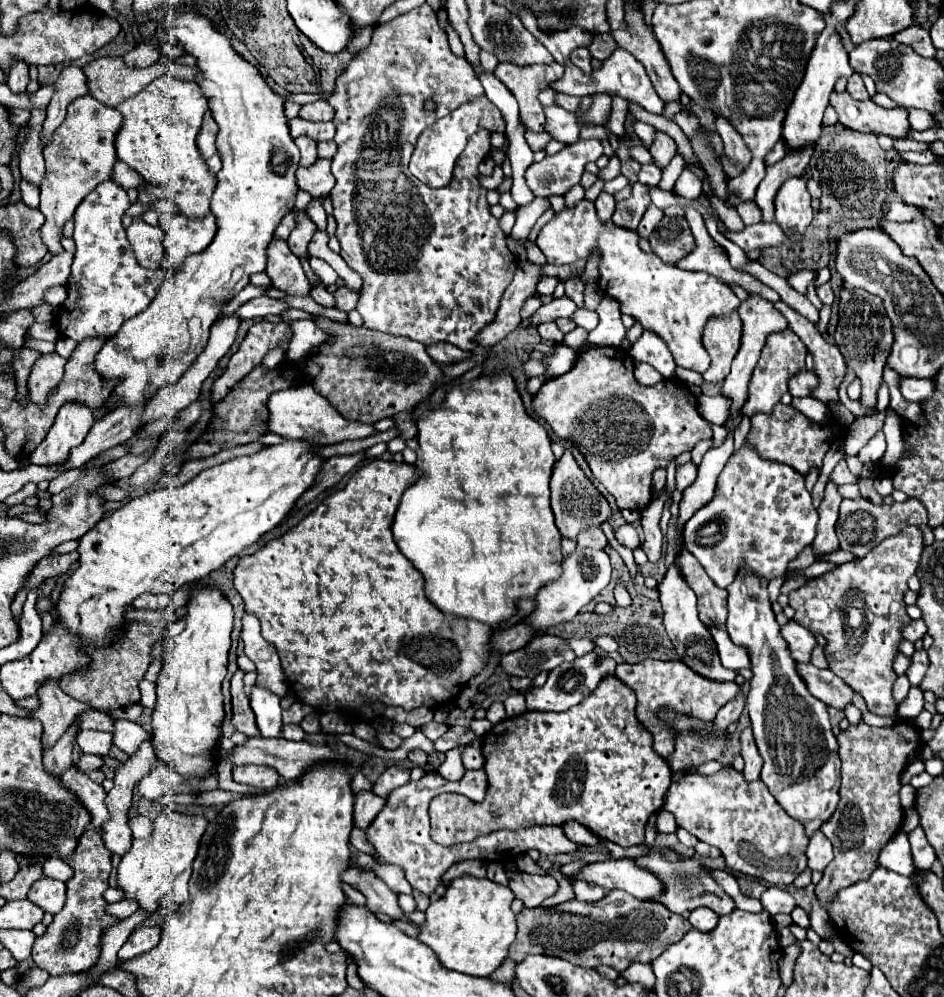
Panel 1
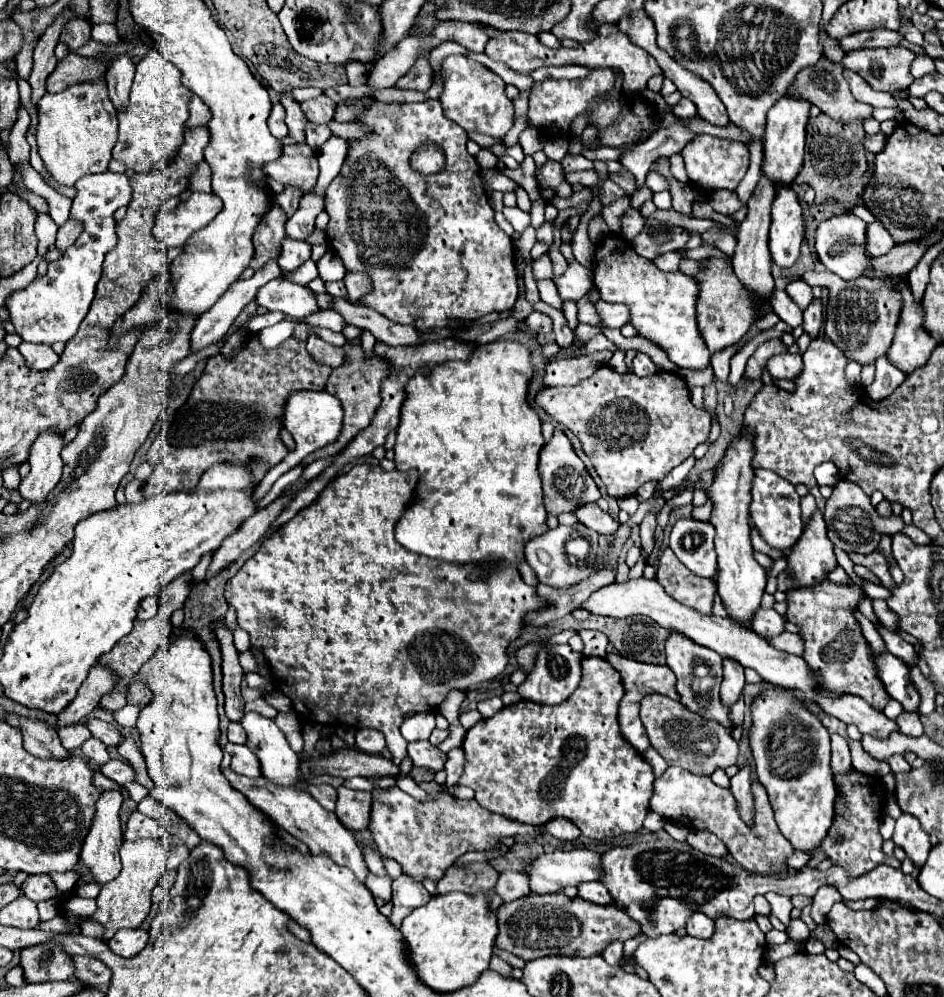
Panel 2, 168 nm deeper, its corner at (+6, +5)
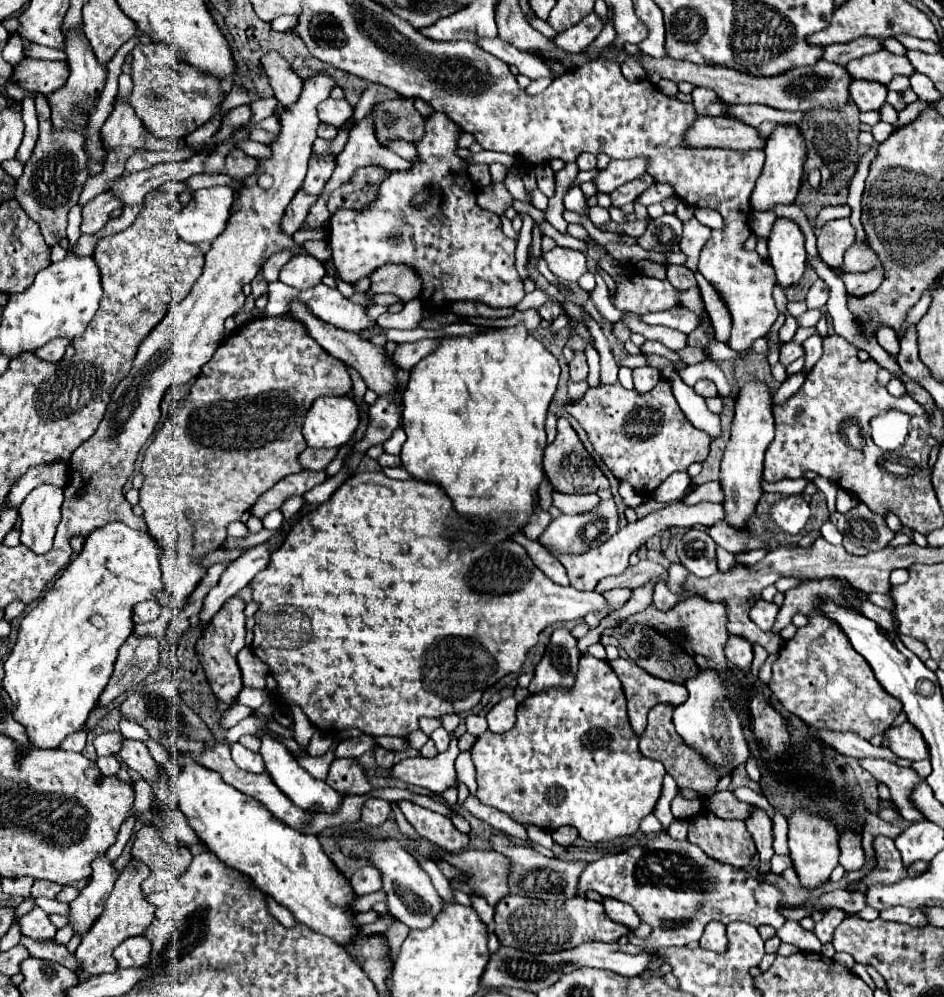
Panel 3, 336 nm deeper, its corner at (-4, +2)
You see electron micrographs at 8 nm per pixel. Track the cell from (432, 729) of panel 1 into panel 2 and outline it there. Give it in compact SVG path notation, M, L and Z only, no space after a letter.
M414 714L402 722L402 736L408 742L428 740L434 728L434 714Z

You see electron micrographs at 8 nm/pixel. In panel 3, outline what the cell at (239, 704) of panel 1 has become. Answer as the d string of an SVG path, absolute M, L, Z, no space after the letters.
M234 595L212 617L210 625L204 629L204 633L200 635L200 639L196 643L196 657L200 659L200 665L204 667L208 683L212 687L212 693L228 705L232 705L236 695L242 691L242 675L240 675L240 669L238 669L238 663L236 663L236 655L246 645L244 643L244 635L246 635L244 623L246 623L244 601L238 595Z

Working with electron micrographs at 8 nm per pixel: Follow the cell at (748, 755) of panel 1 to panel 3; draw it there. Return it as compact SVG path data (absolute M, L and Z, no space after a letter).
M754 809L752 817L746 819L746 827L752 833L756 849L758 849L758 857L760 857L758 871L762 875L768 875L770 873L770 859L774 855L774 849L772 849L772 823L770 823L768 815L762 809Z

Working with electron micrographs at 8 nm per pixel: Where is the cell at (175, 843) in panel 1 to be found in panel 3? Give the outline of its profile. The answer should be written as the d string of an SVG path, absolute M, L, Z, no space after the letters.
M140 863L138 867L132 865L132 869L124 869L120 879L114 883L114 889L110 893L110 897L106 899L104 911L102 915L94 921L94 925L90 927L90 931L82 937L82 943L76 949L76 961L80 963L80 967L88 973L88 975L102 975L102 973L114 973L116 971L116 961L112 957L112 951L128 937L132 935L142 935L146 931L146 927L152 923L154 919L154 905L150 905L146 901L146 897L142 895L140 883L150 875L150 869Z

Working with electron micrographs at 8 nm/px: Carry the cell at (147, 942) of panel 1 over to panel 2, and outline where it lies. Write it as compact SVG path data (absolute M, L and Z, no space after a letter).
M134 928L134 930L118 930L108 942L108 946L118 956L132 958L146 946L146 942L148 942L148 932L144 928Z

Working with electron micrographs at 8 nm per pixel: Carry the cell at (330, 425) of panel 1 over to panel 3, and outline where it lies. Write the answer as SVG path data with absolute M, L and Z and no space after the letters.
M320 397L310 407L302 433L308 447L342 447L360 423L358 407L350 397Z

